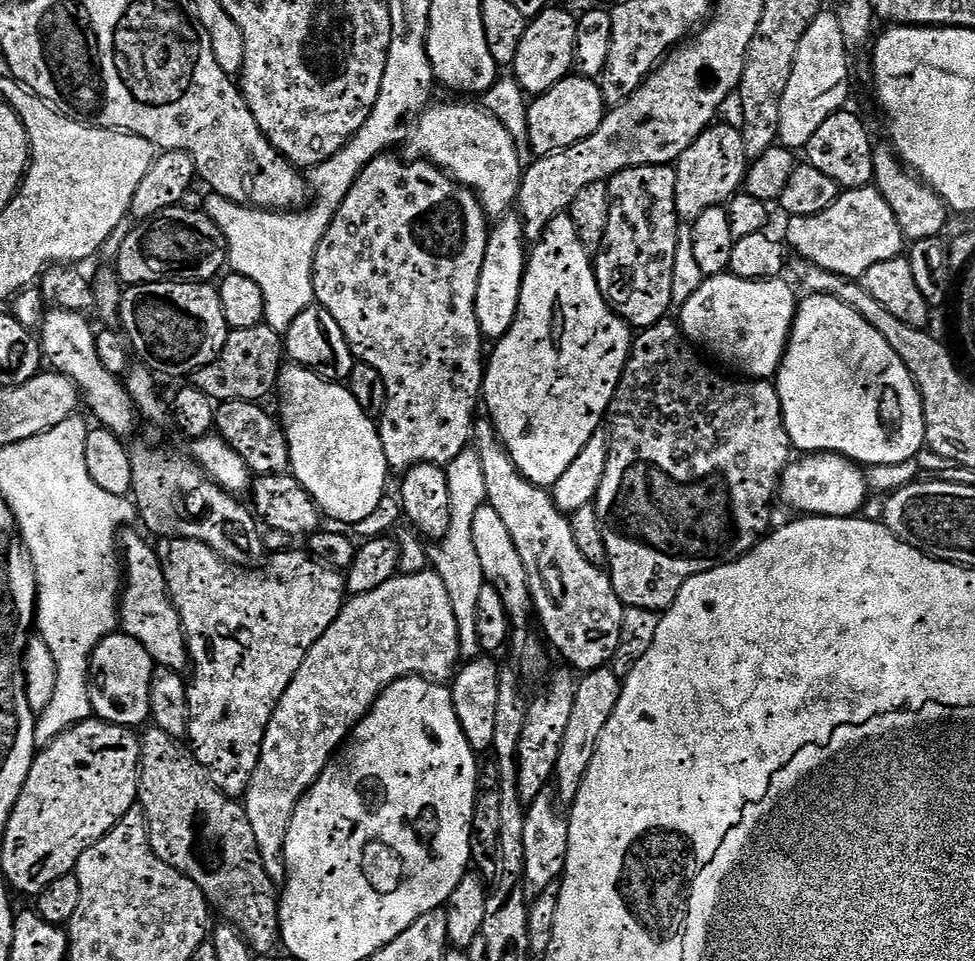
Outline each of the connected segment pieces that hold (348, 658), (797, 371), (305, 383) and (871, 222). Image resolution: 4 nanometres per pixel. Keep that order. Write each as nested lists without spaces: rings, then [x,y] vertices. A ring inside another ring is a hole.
[[[429,570],[409,576],[397,574],[390,582],[378,586],[378,590],[370,590],[370,594],[351,597],[338,618],[334,618],[330,630],[314,642],[274,710],[262,742],[260,761],[242,797],[250,826],[254,829],[254,840],[258,842],[260,861],[262,866],[266,866],[266,874],[273,885],[283,885],[284,876],[288,873],[284,857],[286,830],[290,830],[298,802],[340,751],[356,723],[371,710],[372,703],[403,676],[423,676],[433,682],[453,679],[461,663],[460,624],[456,620],[459,620],[458,614],[452,605],[448,586],[437,572]]]
[[[804,296],[804,297],[803,297],[803,299],[801,299],[801,300],[800,300],[800,301],[799,301],[799,304],[798,304],[798,307],[797,307],[797,309],[796,309],[796,318],[795,318],[795,320],[793,320],[793,321],[792,321],[792,334],[791,334],[791,336],[789,336],[789,337],[788,337],[788,348],[787,348],[787,350],[785,350],[785,351],[784,351],[784,361],[782,361],[782,363],[781,363],[781,364],[780,364],[780,371],[779,371],[779,372],[777,372],[777,373],[776,373],[776,375],[775,375],[775,377],[774,377],[774,383],[775,383],[775,386],[776,386],[776,393],[777,393],[777,394],[778,394],[778,398],[779,398],[779,399],[780,399],[780,405],[781,405],[781,406],[782,406],[782,414],[783,414],[783,415],[784,415],[784,425],[785,425],[785,426],[786,426],[786,430],[787,430],[787,431],[788,431],[788,437],[789,437],[789,438],[790,438],[790,442],[791,442],[791,443],[792,443],[792,447],[793,447],[793,449],[795,449],[795,451],[796,451],[796,452],[797,452],[797,453],[800,453],[800,454],[815,454],[815,453],[817,453],[817,452],[835,452],[835,453],[836,453],[836,455],[838,455],[838,456],[844,456],[844,457],[845,457],[845,458],[847,458],[847,459],[848,459],[848,460],[855,460],[855,461],[856,461],[856,463],[857,463],[857,464],[859,464],[859,465],[861,465],[861,466],[875,466],[875,465],[878,465],[878,464],[897,464],[897,463],[898,463],[898,462],[906,462],[906,461],[907,461],[907,460],[915,460],[915,459],[917,459],[917,457],[919,457],[919,456],[920,456],[920,455],[921,455],[921,454],[920,454],[920,453],[919,453],[919,452],[920,452],[920,451],[922,451],[922,450],[923,450],[923,451],[925,451],[925,448],[926,448],[926,441],[925,441],[925,439],[924,439],[924,400],[923,400],[923,398],[922,398],[922,397],[920,397],[920,390],[919,390],[919,388],[917,388],[917,386],[916,386],[916,383],[915,383],[915,382],[914,382],[914,378],[913,378],[913,377],[912,377],[912,375],[911,375],[911,374],[910,374],[910,370],[909,370],[909,369],[908,369],[908,367],[907,367],[907,366],[906,366],[906,362],[902,362],[902,358],[898,358],[898,354],[894,354],[894,350],[893,350],[893,349],[892,349],[892,347],[891,347],[891,346],[890,346],[890,342],[886,342],[886,338],[882,338],[882,334],[878,334],[878,330],[874,330],[874,326],[870,326],[870,322],[866,322],[866,318],[862,318],[862,314],[858,314],[858,310],[854,310],[854,309],[853,309],[853,308],[851,308],[851,307],[850,307],[850,306],[846,306],[846,305],[845,305],[845,304],[843,304],[843,303],[842,303],[842,302],[838,302],[838,298],[834,298],[834,297],[833,297],[833,296]]]
[[[289,363],[280,369],[278,396],[279,392],[291,475],[312,495],[327,519],[329,516],[344,524],[370,519],[384,500],[390,477],[377,421],[354,402],[343,383],[323,380],[298,364]]]
[[[875,186],[841,191],[834,206],[822,210],[822,214],[799,217],[795,224],[796,237],[792,240],[795,255],[848,280],[860,280],[870,266],[897,259],[906,248],[902,230]]]

